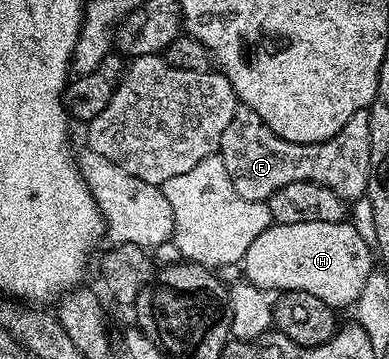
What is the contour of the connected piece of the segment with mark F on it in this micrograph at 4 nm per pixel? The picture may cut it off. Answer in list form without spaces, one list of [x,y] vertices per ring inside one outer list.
[[[238,105],[217,154],[222,156],[224,169],[228,169],[228,177],[232,177],[232,185],[244,201],[267,202],[284,185],[296,181],[319,183],[335,191],[343,201],[355,201],[365,196],[370,180],[370,112],[352,113],[348,125],[328,141],[293,143],[272,133],[252,109]]]

